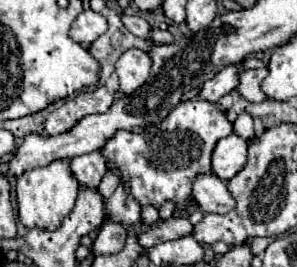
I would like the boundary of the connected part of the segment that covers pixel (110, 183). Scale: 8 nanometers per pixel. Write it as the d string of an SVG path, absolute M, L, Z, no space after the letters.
M110 169L110 171L102 177L102 181L100 181L100 185L98 185L98 191L102 193L104 199L114 193L114 189L118 187L118 181L120 181L120 173L116 173L116 169Z

